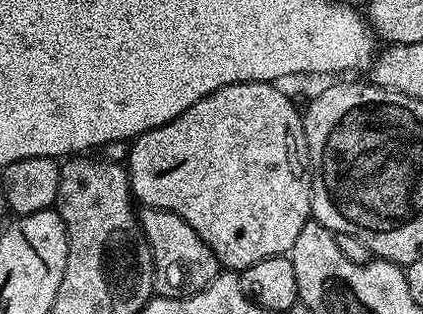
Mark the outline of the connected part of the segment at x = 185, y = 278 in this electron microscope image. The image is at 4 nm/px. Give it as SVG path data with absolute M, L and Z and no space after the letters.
M143 209L140 214L142 235L152 252L154 261L154 288L159 295L167 298L181 298L188 294L200 292L220 273L218 258L200 240L200 236L183 218L167 210Z

